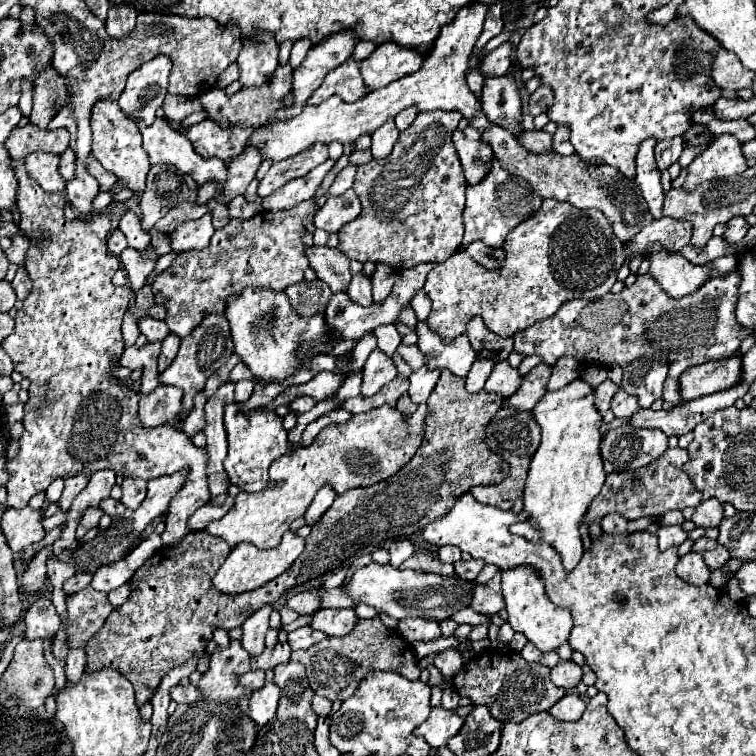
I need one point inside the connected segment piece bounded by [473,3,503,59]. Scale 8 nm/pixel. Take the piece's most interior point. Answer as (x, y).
(494, 21)

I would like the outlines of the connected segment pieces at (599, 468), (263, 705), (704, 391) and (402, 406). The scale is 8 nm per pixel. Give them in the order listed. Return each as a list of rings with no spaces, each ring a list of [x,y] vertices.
[[[575,379],[559,391],[547,393],[533,409],[541,425],[541,445],[535,451],[523,491],[523,511],[527,519],[511,525],[511,533],[535,543],[549,543],[561,555],[565,571],[572,571],[585,553],[579,523],[595,495],[605,483],[605,471],[599,455],[603,417],[593,405],[593,387]]]
[[[265,683],[261,689],[255,689],[249,699],[249,715],[261,727],[275,717],[279,701],[279,687],[275,683]]]
[[[727,357],[687,367],[679,377],[679,387],[685,399],[699,399],[739,385],[743,377],[743,357]]]
[[[407,393],[397,401],[397,411],[399,411],[399,413],[403,413],[403,417],[405,417],[405,419],[409,419],[409,417],[415,413],[415,409],[417,409],[417,405],[409,399],[409,395],[407,395]]]

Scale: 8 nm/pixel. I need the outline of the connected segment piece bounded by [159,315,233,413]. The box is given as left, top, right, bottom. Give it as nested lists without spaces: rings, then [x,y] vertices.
[[[209,315],[193,331],[193,335],[189,335],[187,339],[181,341],[181,347],[179,347],[175,361],[163,373],[159,373],[159,383],[183,389],[183,413],[189,413],[193,407],[193,399],[197,397],[197,393],[203,391],[203,383],[215,371],[219,371],[229,361],[231,355],[233,355],[231,333],[229,333],[229,323],[227,323],[225,315]]]

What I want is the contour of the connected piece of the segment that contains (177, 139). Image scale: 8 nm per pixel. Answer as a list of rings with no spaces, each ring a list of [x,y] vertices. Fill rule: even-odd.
[[[155,117],[153,125],[145,125],[141,119],[135,119],[141,135],[143,135],[143,149],[147,151],[149,155],[149,161],[151,165],[157,165],[157,163],[171,163],[175,167],[179,167],[179,171],[183,173],[189,173],[199,185],[205,183],[207,179],[217,179],[217,183],[221,183],[221,179],[227,177],[227,167],[221,159],[203,159],[201,155],[195,153],[191,141],[177,129],[173,129],[171,121],[167,117]]]

